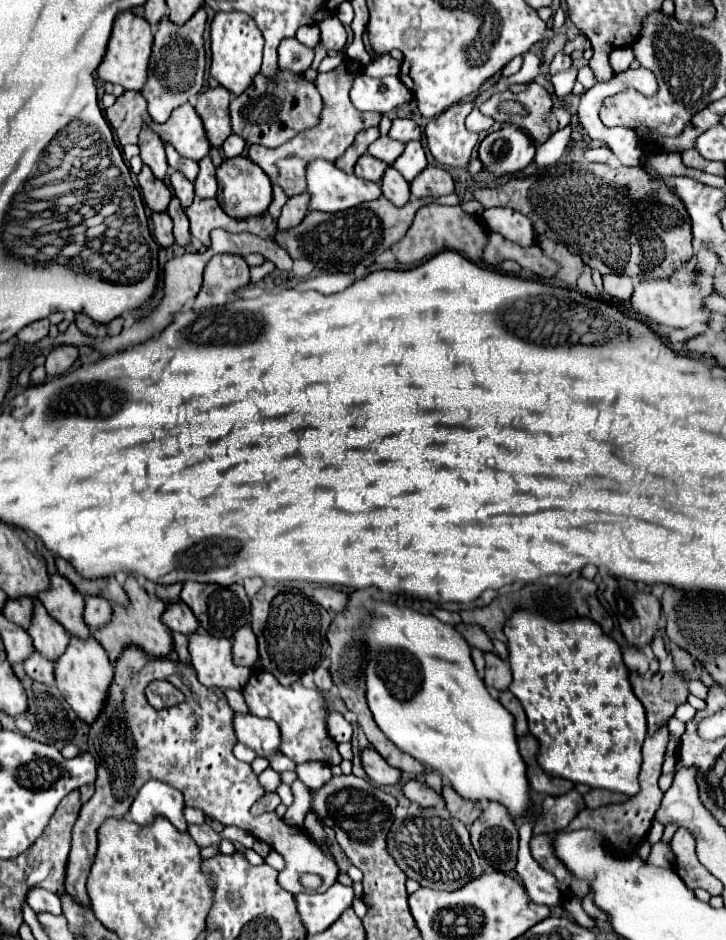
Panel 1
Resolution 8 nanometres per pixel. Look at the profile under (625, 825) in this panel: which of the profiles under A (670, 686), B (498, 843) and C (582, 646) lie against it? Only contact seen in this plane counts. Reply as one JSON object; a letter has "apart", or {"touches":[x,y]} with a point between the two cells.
{"A":{"touches":[658,727]},"B":"apart","C":{"touches":[640,768]}}

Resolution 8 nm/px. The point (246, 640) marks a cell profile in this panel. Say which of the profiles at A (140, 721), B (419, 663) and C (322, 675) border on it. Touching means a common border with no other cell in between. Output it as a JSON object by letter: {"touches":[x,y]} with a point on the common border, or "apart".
{"A":"apart","B":"apart","C":"apart"}

